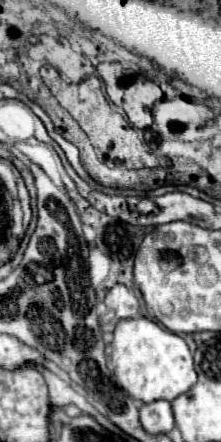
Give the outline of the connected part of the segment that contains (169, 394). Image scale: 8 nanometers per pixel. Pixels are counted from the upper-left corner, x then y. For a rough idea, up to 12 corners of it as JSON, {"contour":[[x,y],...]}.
{"contour":[[140,316],[112,340],[118,386],[150,404],[196,384],[188,344]]}

